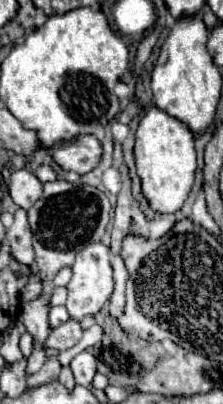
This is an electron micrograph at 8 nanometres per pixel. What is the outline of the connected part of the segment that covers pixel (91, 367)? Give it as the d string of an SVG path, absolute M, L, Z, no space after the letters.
M81 352L81 354L77 354L77 356L71 360L71 370L73 370L73 374L75 374L77 384L91 388L93 376L95 376L95 372L97 372L97 360L95 360L95 356L89 354L89 352Z

